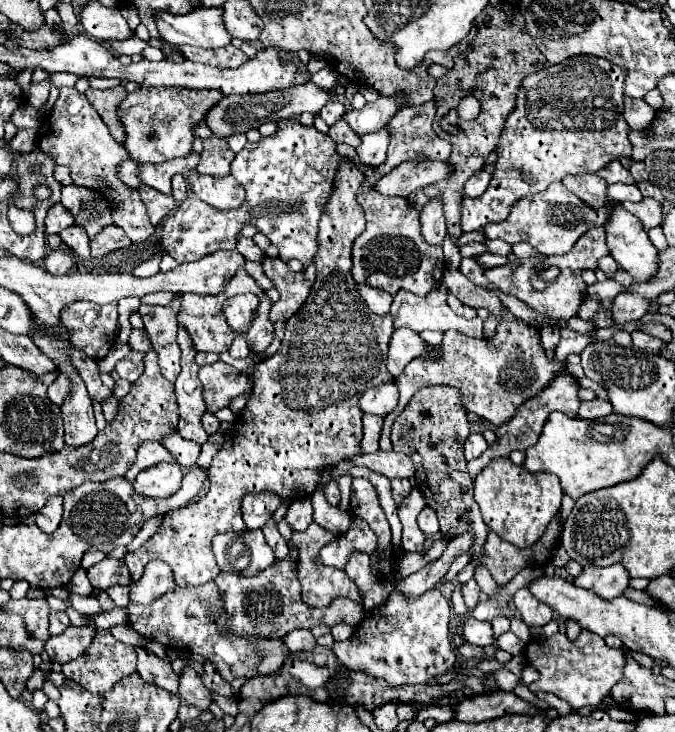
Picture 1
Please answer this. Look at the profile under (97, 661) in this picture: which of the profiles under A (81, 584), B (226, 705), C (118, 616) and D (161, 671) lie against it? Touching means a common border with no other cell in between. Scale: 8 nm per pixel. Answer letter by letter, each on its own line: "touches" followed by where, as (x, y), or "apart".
A: apart
B: apart
C: touches (102, 628)
D: touches (136, 658)

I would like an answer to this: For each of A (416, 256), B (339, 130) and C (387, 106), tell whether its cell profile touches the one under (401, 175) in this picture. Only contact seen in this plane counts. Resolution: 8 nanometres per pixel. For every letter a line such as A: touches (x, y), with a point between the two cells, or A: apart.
A: touches (389, 196)
B: apart
C: apart

